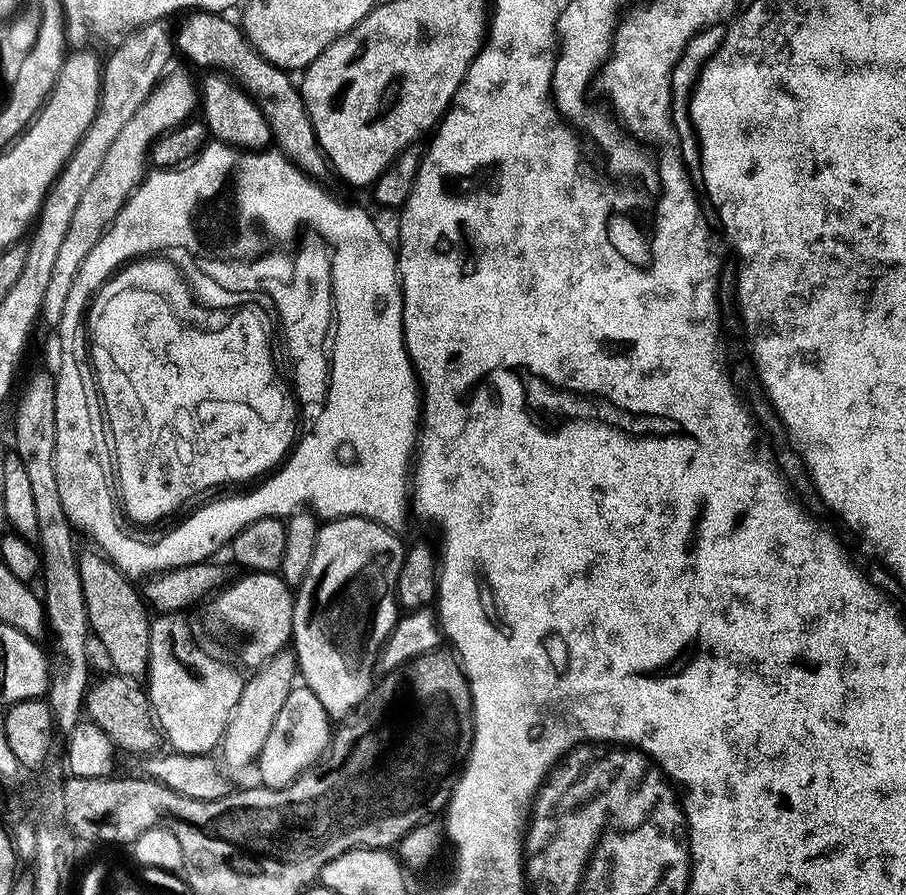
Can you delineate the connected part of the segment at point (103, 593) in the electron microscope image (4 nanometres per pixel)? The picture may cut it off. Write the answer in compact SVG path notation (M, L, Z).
M92 546L79 553L76 565L82 578L88 626L91 635L100 639L100 644L112 663L111 671L122 676L143 677L148 671L150 612L138 595L137 585L135 588L132 585L135 583L129 577L125 576L103 552Z

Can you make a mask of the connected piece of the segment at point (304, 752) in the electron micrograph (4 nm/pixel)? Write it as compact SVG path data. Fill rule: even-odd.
M307 686L293 687L274 718L274 726L266 738L258 757L260 764L259 783L266 788L285 788L301 772L312 767L327 748L330 739L330 718ZM329 724L329 728L328 728Z

